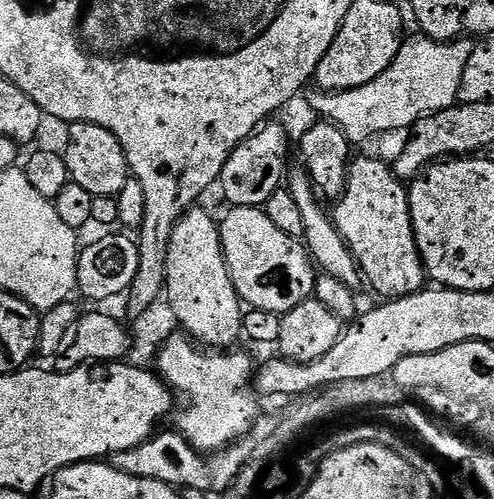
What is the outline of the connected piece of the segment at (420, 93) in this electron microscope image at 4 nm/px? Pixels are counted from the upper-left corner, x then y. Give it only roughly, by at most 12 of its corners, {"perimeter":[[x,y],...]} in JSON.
{"perimeter":[[421,33],[311,107],[352,145],[457,104],[475,40]]}

